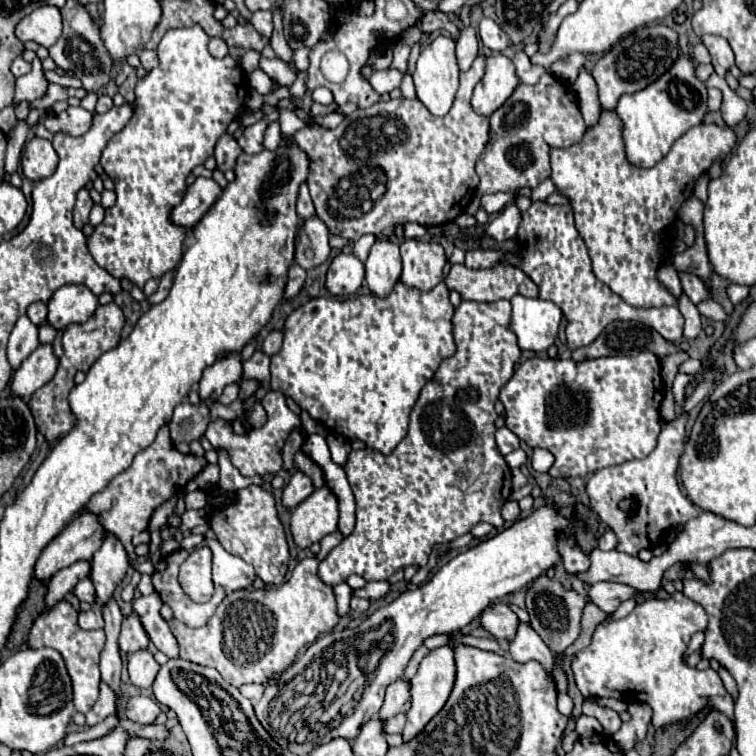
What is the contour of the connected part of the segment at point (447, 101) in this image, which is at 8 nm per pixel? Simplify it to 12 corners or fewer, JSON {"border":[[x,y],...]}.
{"border":[[455,40],[425,44],[413,72],[417,98],[445,116],[459,86]]}

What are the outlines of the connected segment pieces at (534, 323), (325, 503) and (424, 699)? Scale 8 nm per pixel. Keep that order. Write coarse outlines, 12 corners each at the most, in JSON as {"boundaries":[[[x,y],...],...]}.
{"boundaries":[[[511,298],[511,330],[521,350],[557,340],[563,314],[553,302]],[[323,486],[291,512],[291,536],[309,548],[337,530],[339,508]],[[453,648],[423,658],[403,730],[415,738],[455,682]]]}

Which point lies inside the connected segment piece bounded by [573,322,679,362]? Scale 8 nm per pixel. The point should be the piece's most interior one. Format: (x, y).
(620, 338)

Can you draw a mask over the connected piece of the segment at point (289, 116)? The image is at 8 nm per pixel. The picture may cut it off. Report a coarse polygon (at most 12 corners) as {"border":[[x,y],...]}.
{"border":[[281,110],[283,136],[291,136],[305,126],[297,114]]}

